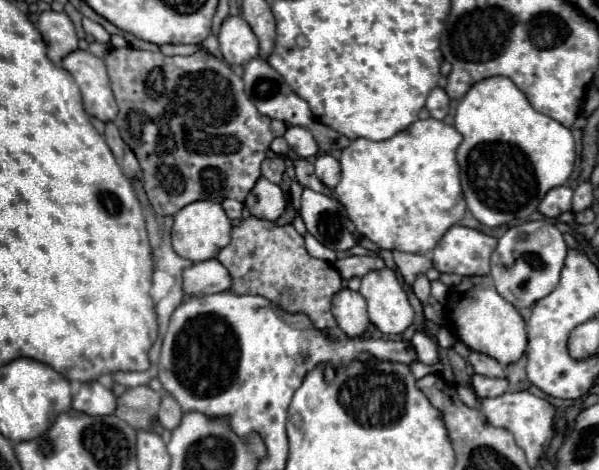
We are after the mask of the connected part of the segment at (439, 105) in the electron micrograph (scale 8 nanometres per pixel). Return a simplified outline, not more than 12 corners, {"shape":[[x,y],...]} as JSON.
{"shape":[[433,88],[425,108],[437,120],[449,114],[449,96]]}

